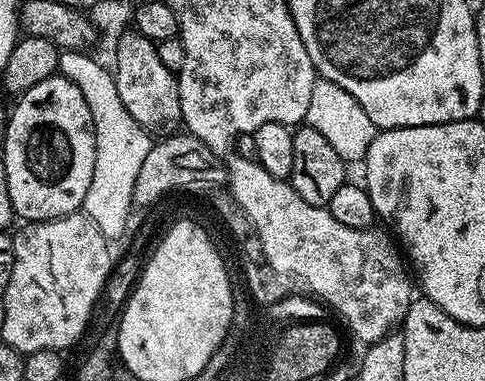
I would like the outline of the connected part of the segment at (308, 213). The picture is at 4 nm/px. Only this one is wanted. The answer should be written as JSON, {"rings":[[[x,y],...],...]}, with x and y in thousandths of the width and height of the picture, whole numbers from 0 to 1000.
{"rings":[[[487,404],[474,409],[468,420],[468,491],[485,530],[493,530],[513,567],[548,690],[581,722],[608,732],[610,764],[627,764],[631,748],[639,774],[685,816],[695,814],[748,903],[804,879],[833,840],[856,772],[837,685],[804,612],[781,604],[777,593],[707,593],[682,570],[676,543],[625,530],[596,472],[551,457],[528,420]]]}

